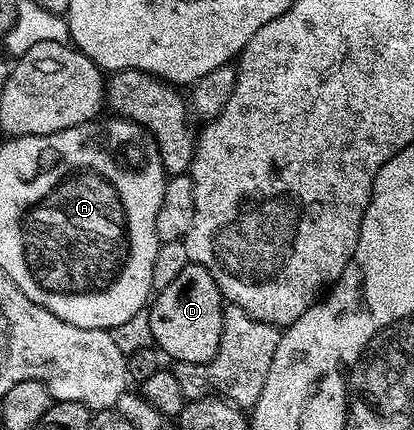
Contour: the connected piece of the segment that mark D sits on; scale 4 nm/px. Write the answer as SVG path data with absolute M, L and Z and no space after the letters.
M188 263L170 282L170 286L159 289L147 305L153 345L170 361L185 364L209 364L218 354L224 321L224 295L218 290L218 282L210 278L210 270L201 264Z

